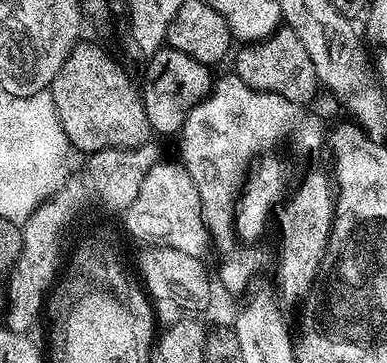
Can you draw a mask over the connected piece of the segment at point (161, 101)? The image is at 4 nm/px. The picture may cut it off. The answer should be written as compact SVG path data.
M162 46L148 57L145 64L145 81L140 81L141 101L147 110L147 122L154 133L169 136L180 133L187 114L204 96L209 94L215 79L210 65L199 62L187 54Z

